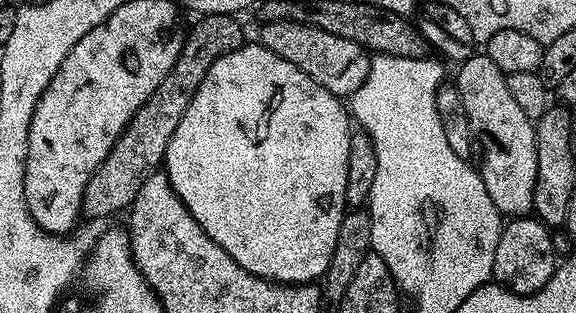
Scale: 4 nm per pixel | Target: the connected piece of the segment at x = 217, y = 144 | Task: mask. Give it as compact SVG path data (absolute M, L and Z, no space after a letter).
M248 41L238 49L218 57L218 61L208 70L198 93L194 93L186 113L182 113L182 121L178 121L178 129L174 129L174 137L170 137L170 145L164 154L163 170L167 171L170 185L176 190L186 209L190 209L194 221L198 221L204 232L215 243L222 245L222 249L226 249L226 253L230 253L230 257L234 257L234 261L238 261L242 269L281 285L323 280L338 242L338 229L346 214L346 169L350 161L350 137L354 123L349 108L340 103L343 103L341 96L318 85L318 81L314 81L314 77L307 75L301 67L290 65L290 61L278 57L278 53L258 41Z

